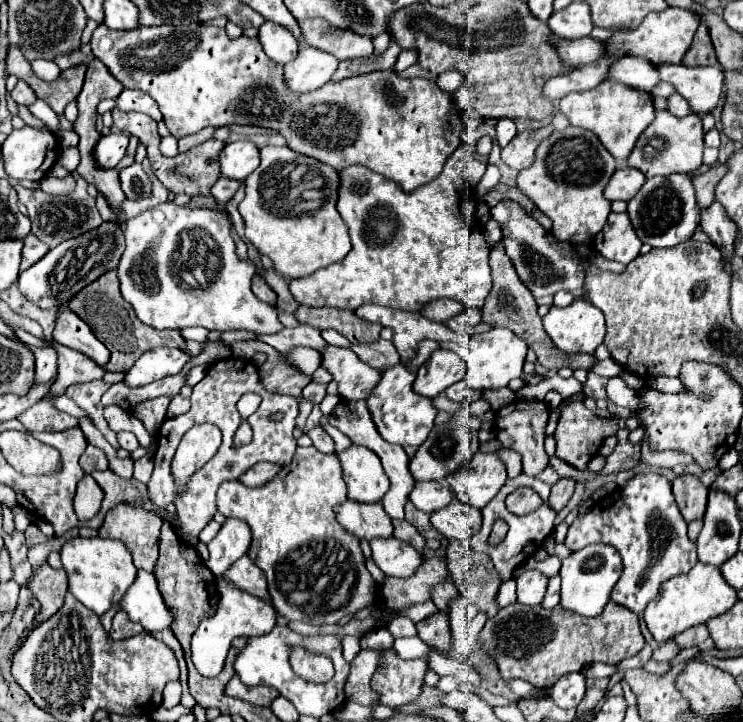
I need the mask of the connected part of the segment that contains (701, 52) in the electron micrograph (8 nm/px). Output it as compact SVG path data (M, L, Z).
M700 24L700 28L696 30L694 42L684 56L684 64L686 66L718 66L714 46L710 42L710 34L706 32L706 24Z

